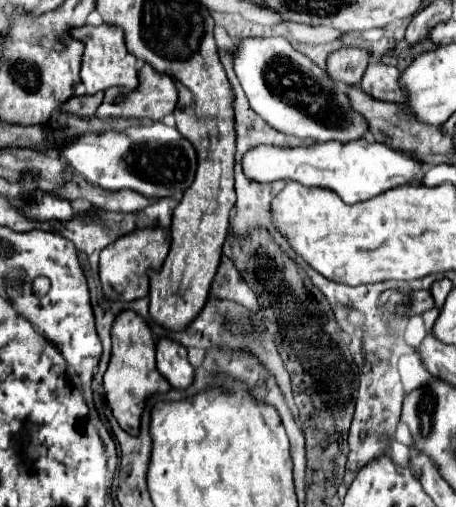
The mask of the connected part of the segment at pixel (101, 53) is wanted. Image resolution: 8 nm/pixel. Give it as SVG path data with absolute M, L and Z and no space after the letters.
M84 25L84 27L74 27L70 29L70 35L78 41L84 43L84 55L82 55L82 69L80 69L80 79L86 87L86 93L94 95L98 91L106 91L108 87L124 85L134 89L138 85L138 73L136 73L136 57L128 53L124 35L118 27L112 25Z

